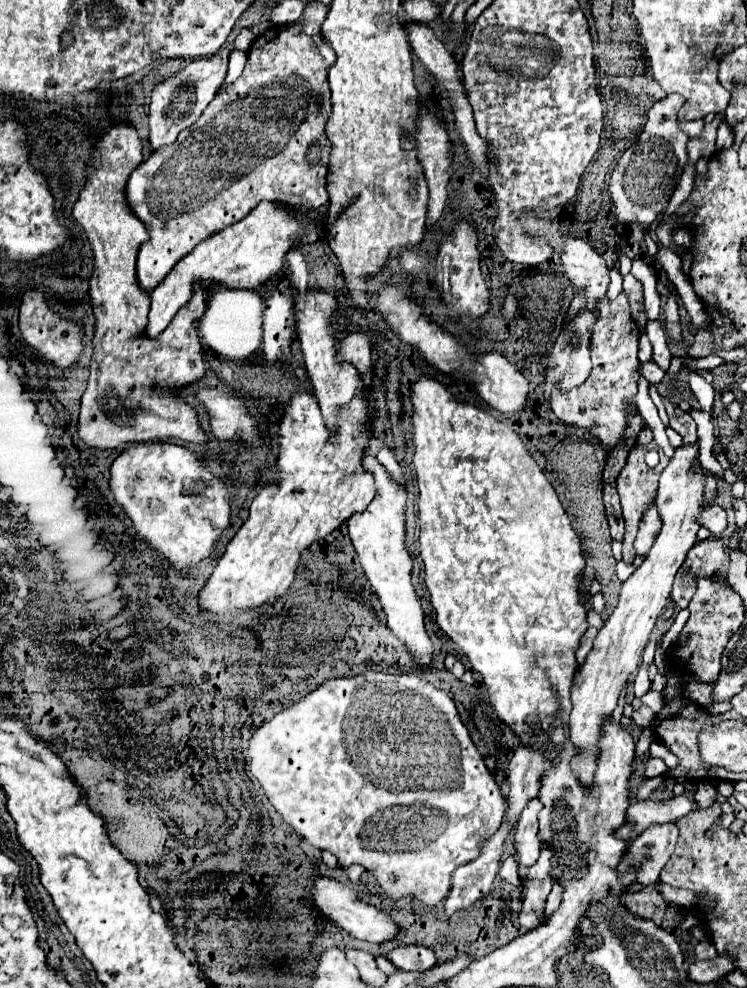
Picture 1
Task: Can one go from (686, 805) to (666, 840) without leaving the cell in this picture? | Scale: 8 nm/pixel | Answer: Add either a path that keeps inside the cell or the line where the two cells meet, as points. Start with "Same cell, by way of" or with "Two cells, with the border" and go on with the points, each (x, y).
Two cells, with the border (629, 843), (638, 838), (650, 826), (675, 821)

